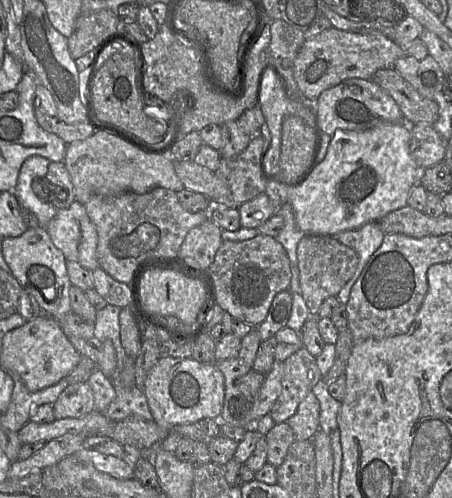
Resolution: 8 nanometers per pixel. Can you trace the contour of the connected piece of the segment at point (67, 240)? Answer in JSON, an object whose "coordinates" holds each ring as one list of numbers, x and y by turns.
{"coordinates":[[75,200,68,208,58,209,45,229,66,260,76,261,90,271,100,267,97,229,84,204]]}

